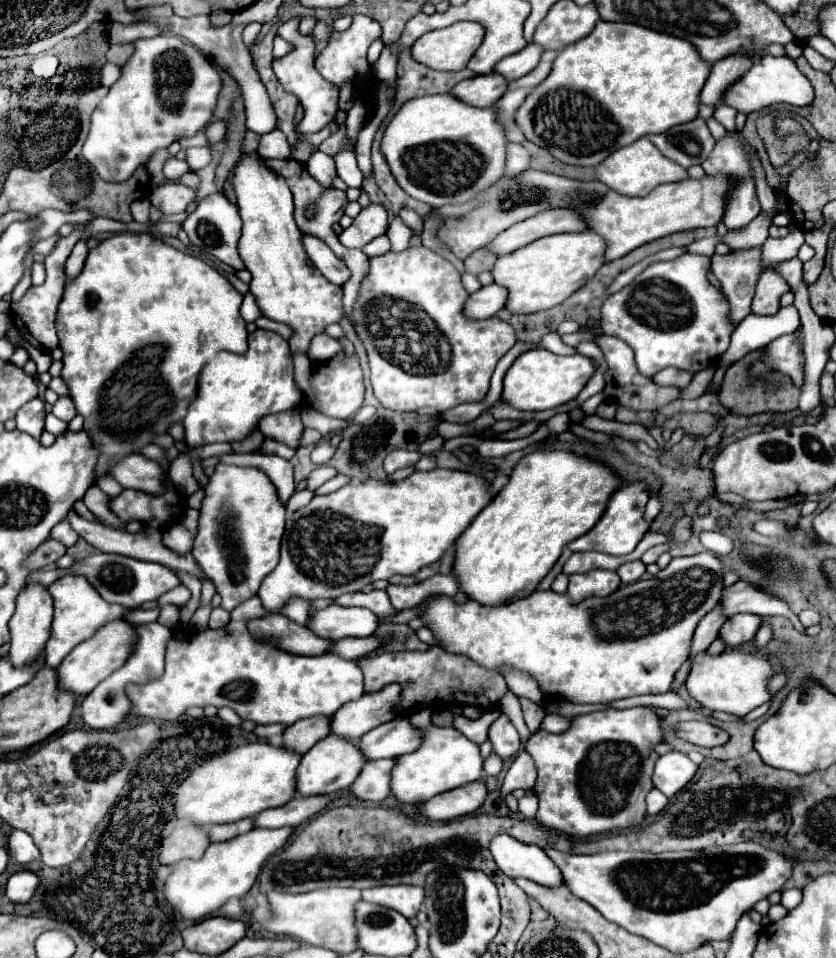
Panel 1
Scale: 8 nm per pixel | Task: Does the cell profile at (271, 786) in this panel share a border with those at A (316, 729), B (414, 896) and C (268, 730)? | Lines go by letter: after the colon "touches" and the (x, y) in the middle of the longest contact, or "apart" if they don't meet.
A: touches (289, 750)
B: apart
C: touches (263, 739)

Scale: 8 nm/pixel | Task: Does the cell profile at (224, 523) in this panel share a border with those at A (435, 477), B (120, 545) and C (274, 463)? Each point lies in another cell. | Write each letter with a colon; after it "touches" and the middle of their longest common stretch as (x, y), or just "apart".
A: touches (266, 575)
B: touches (199, 565)
C: touches (262, 471)

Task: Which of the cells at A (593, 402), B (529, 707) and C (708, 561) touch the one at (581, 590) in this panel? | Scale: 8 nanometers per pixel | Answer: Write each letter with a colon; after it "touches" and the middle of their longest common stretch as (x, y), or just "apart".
A: apart
B: apart
C: touches (591, 595)

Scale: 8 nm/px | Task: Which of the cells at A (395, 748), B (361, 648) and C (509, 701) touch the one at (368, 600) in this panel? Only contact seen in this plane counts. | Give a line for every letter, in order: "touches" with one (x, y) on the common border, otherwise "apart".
A: apart
B: apart
C: apart

